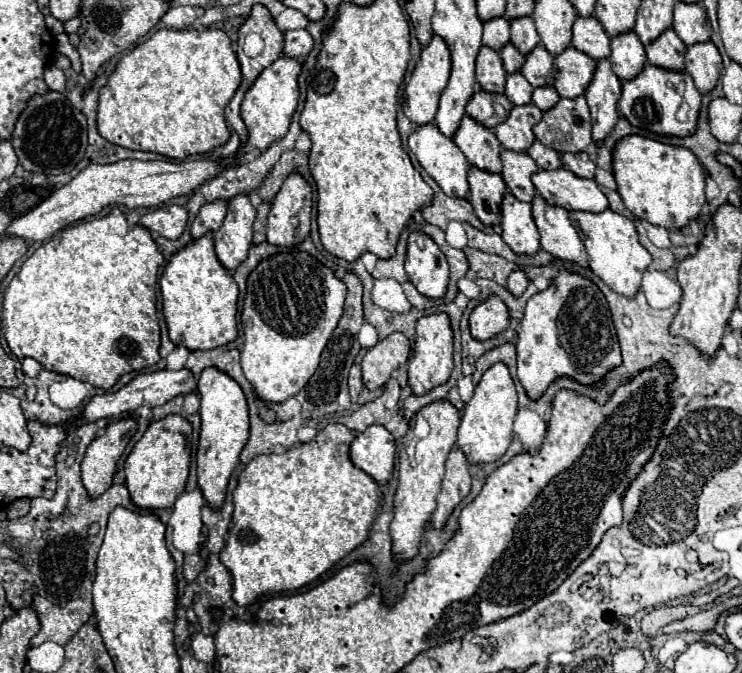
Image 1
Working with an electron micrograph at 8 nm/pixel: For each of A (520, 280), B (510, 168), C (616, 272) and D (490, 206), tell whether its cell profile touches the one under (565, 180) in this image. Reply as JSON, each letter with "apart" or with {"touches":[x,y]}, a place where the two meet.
{"A":"apart","B":{"touches":[533,183]},"C":{"touches":[589,211]},"D":"apart"}

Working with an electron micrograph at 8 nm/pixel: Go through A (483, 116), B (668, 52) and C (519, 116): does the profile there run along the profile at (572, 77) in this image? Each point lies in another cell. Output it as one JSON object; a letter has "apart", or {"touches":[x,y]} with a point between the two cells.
{"A":"apart","B":"apart","C":"apart"}

